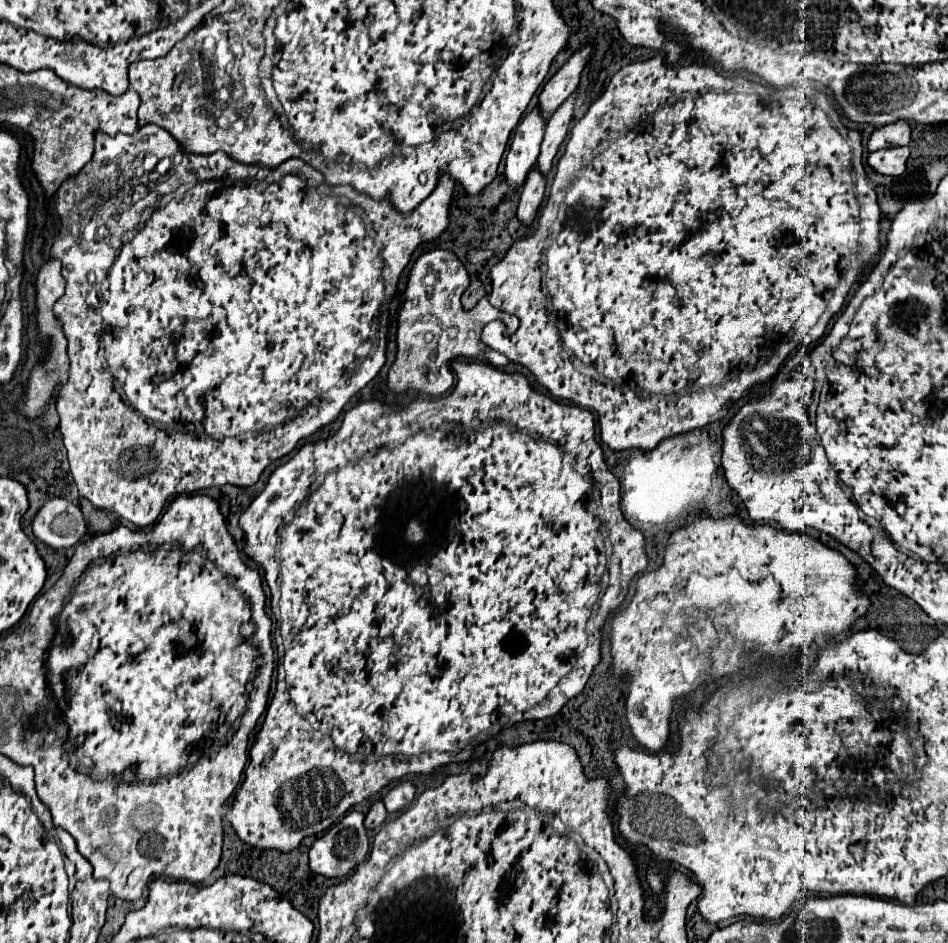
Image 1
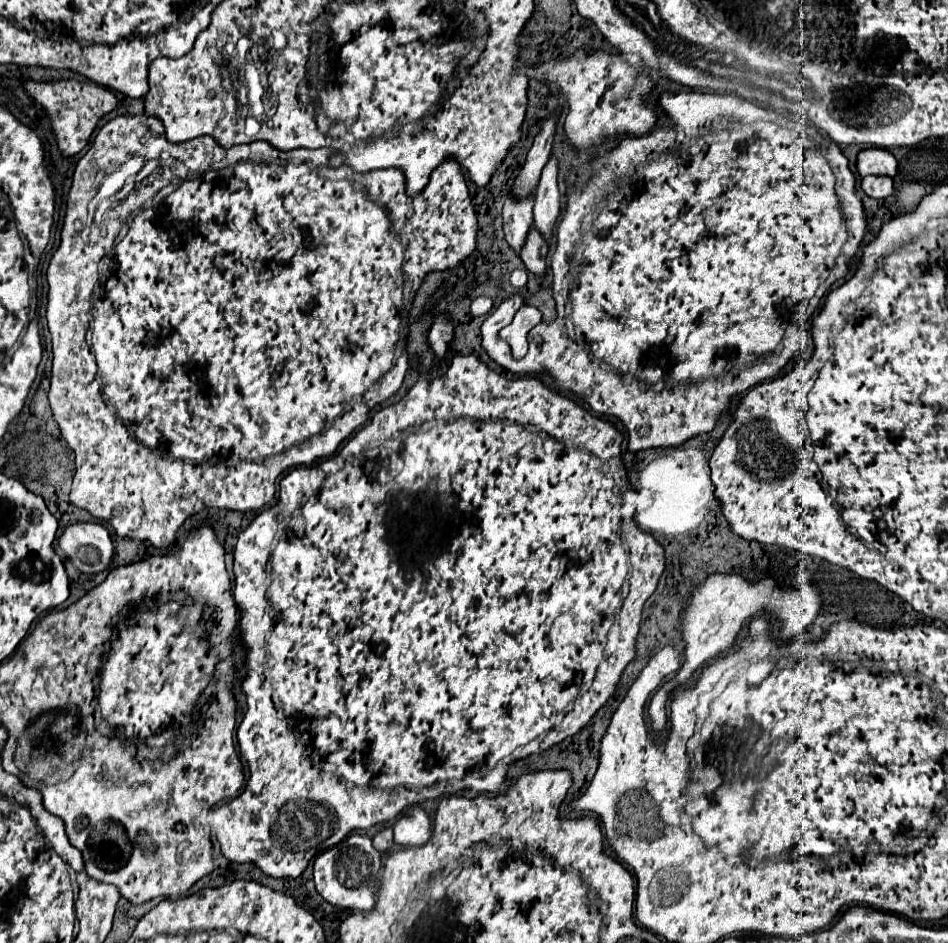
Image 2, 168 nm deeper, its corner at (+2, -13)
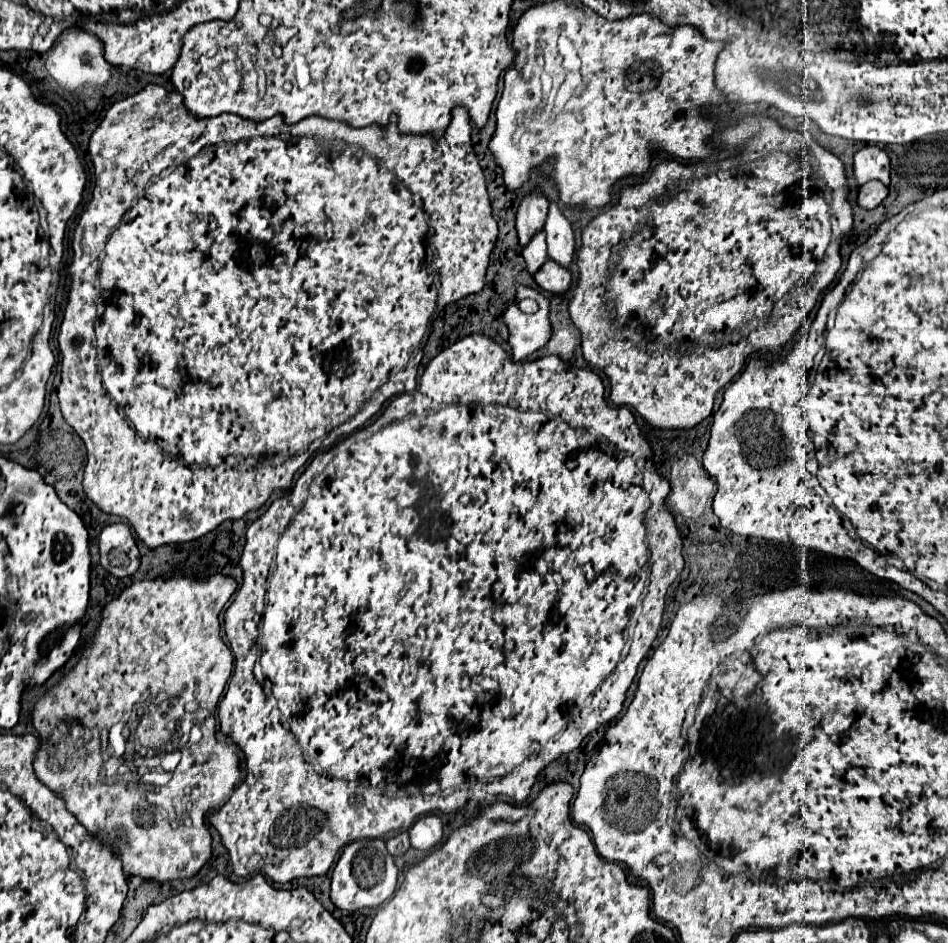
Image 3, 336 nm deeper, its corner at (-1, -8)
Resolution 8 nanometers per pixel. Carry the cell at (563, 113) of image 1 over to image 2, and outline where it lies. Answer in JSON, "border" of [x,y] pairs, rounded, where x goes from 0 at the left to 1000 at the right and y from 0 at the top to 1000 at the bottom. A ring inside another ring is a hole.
{"border":[[[580,164],[580,173],[572,179],[572,190],[568,192],[565,215],[563,215],[563,241],[578,256],[582,251],[582,241],[591,228],[591,203],[589,203],[589,169]]]}

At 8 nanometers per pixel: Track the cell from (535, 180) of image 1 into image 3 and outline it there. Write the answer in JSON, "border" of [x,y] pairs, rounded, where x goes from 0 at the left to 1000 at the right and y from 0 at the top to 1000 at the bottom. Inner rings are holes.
{"border":[[[577,276],[575,282],[566,288],[564,299],[566,299],[573,308],[577,308],[577,310],[588,312],[588,314],[594,314],[594,312],[598,312],[600,305],[602,305],[602,291],[600,291],[600,286],[596,286],[596,284],[590,282],[588,278]]]}

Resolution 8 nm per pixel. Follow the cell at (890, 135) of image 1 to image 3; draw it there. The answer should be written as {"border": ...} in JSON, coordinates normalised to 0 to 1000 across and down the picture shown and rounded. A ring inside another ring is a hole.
{"border":[[[925,155],[908,157],[900,168],[900,187],[904,197],[910,197],[919,191],[927,191],[938,197],[938,165],[934,159]]]}

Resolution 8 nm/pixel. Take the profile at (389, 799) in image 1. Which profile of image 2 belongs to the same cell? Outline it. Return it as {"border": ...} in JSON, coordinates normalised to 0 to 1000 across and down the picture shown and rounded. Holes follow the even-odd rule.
{"border":[[[435,854],[416,871],[414,881],[420,896],[445,896],[454,890],[454,869],[441,854]]]}

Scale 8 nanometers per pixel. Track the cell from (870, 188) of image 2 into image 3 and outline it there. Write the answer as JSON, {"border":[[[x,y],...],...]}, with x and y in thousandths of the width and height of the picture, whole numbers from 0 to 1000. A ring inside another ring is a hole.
{"border":[[[915,193],[912,197],[906,199],[904,218],[910,223],[921,223],[934,212],[934,208],[936,208],[936,197],[931,197],[929,193]]]}

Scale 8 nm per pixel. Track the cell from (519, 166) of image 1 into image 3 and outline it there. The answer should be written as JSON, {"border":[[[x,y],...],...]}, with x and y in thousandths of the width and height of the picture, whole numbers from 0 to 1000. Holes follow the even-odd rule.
{"border":[[[569,246],[566,250],[562,250],[562,255],[558,257],[558,261],[552,263],[552,274],[556,278],[558,291],[564,293],[566,286],[571,286],[571,282],[579,276],[577,261],[575,261],[575,246]]]}

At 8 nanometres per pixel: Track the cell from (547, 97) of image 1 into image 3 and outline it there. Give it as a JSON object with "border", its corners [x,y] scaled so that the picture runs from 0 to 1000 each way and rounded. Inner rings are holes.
{"border":[[[558,206],[552,210],[547,225],[545,225],[545,248],[547,248],[547,259],[554,263],[554,257],[562,252],[562,248],[571,246],[575,240],[579,214],[571,206]]]}

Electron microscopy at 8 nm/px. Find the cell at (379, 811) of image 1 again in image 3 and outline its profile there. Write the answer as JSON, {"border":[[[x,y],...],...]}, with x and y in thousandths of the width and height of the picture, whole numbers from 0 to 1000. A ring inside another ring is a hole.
{"border":[[[425,880],[425,882],[419,884],[417,889],[408,891],[408,899],[410,899],[410,906],[412,906],[412,908],[423,908],[423,906],[427,906],[429,899],[431,899],[431,884],[429,884],[429,880]]]}

